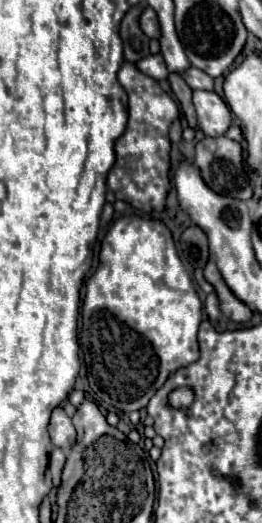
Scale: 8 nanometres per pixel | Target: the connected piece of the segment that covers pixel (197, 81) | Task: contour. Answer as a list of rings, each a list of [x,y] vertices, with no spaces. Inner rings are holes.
[[[196,67],[194,69],[186,69],[182,73],[182,79],[192,87],[192,89],[206,89],[210,91],[214,87],[214,79],[210,79],[204,71],[198,71]]]

